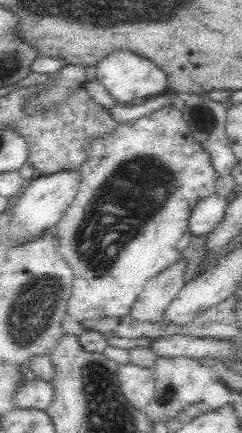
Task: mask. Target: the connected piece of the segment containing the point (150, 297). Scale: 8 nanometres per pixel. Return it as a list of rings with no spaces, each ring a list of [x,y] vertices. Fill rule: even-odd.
[[[181,258],[177,263],[161,271],[158,276],[150,279],[134,300],[128,315],[139,322],[161,320],[171,301],[185,286],[184,266],[185,261]]]

